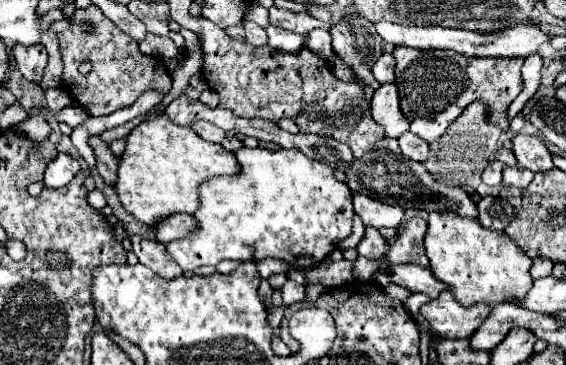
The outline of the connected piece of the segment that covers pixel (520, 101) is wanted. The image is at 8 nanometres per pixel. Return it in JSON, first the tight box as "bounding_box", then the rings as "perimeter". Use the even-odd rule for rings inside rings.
{"bounding_box":[507,52,542,122],"perimeter":[[[538,52],[524,60],[524,66],[522,66],[524,88],[508,108],[507,116],[510,122],[522,110],[522,106],[538,92],[538,88],[540,88],[540,68],[542,68],[542,56]]]}

